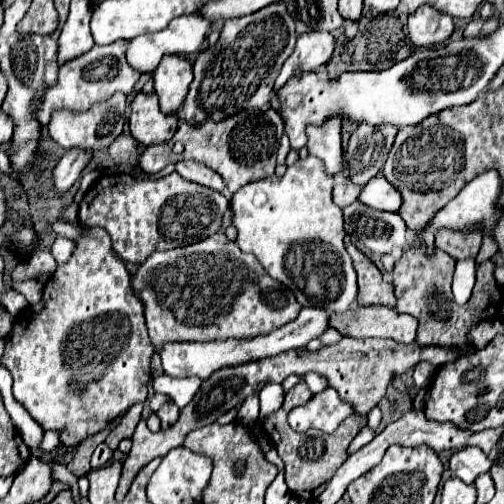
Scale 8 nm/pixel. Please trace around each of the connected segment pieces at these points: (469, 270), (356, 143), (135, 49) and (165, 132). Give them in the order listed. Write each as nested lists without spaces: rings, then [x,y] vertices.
[[[475,259],[457,261],[457,269],[453,277],[453,295],[459,305],[465,305],[469,301],[473,283],[475,283]]]
[[[361,123],[357,131],[351,133],[349,145],[345,149],[343,161],[351,169],[347,179],[355,185],[365,185],[365,181],[375,177],[387,159],[395,135],[395,125],[371,127]]]
[[[197,9],[197,11],[189,13],[189,15],[181,15],[181,17],[173,19],[165,29],[161,29],[157,33],[147,33],[145,37],[135,37],[133,41],[129,41],[127,61],[129,61],[131,67],[139,69],[141,73],[147,73],[147,71],[153,71],[165,55],[199,53],[207,33],[211,31],[211,27],[213,27],[213,21],[209,21],[209,17],[203,17],[201,9]]]
[[[137,93],[131,103],[129,131],[141,145],[149,147],[169,141],[175,135],[177,125],[177,115],[163,115],[159,111],[157,95]]]

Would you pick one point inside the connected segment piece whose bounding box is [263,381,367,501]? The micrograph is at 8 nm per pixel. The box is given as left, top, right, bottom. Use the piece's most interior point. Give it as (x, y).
(311, 458)

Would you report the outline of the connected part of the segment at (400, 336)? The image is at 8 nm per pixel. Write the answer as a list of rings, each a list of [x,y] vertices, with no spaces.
[[[387,305],[377,306],[357,306],[344,313],[331,313],[331,327],[339,329],[343,335],[351,333],[353,337],[377,337],[380,339],[395,339],[401,343],[411,343],[415,341],[415,331],[417,331],[417,321],[409,315],[401,315],[395,311],[395,307]]]

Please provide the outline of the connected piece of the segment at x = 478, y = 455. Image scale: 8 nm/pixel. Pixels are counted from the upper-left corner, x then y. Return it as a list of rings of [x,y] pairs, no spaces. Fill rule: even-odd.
[[[465,447],[461,451],[455,451],[449,459],[449,469],[463,483],[473,483],[481,473],[489,471],[491,465],[493,461],[489,459],[489,455],[481,453],[479,447]]]

